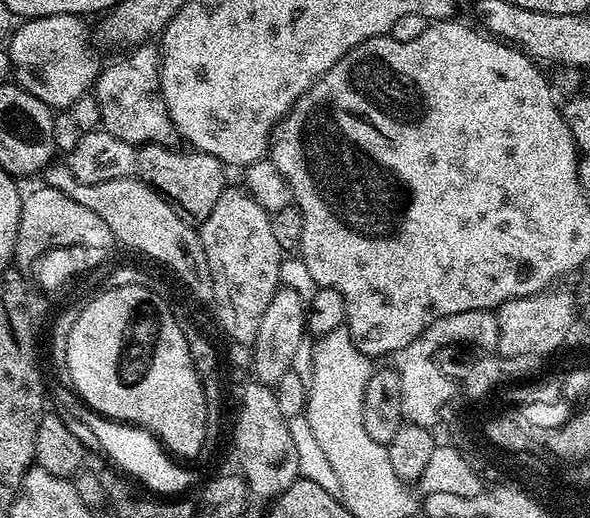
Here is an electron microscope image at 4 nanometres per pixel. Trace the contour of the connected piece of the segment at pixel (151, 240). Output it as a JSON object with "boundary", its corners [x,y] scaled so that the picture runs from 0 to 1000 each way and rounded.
{"boundary":[[[85,317],[75,328],[75,355],[93,369],[107,369],[127,392],[161,407],[181,438],[188,438],[193,467],[214,473],[273,512],[281,512],[293,527],[307,533],[307,542],[341,581],[353,583],[361,569],[361,548],[351,515],[351,492],[341,467],[339,448],[320,434],[283,390],[259,367],[254,357],[244,357],[231,340],[208,346],[181,346],[181,353],[134,353],[127,338],[120,338],[115,317]]]}

